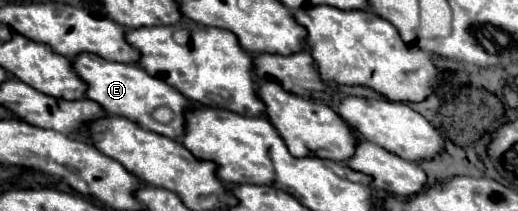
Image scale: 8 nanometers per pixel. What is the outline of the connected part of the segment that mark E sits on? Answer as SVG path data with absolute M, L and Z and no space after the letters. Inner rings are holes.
M82 52L74 58L72 62L72 70L80 76L80 80L88 86L86 88L86 98L96 102L98 106L102 106L108 114L112 116L122 116L132 120L134 124L148 128L156 134L168 136L172 140L180 138L184 132L184 108L190 104L178 90L174 90L172 86L168 86L166 82L162 82L160 78L154 78L150 74L146 74L140 66L136 64L120 64L120 62L108 62L96 54L88 54ZM160 106L168 106L174 112L172 122L162 124L158 120L154 120L154 110Z

